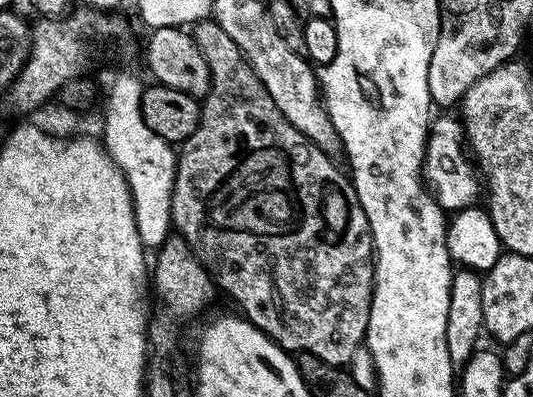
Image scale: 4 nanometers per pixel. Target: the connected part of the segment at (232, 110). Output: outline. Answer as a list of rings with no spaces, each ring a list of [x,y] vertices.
[[[211,17],[201,18],[191,28],[190,34],[195,39],[202,57],[206,57],[206,65],[210,69],[210,89],[204,94],[200,105],[198,129],[190,133],[178,151],[176,160],[176,180],[173,187],[172,224],[175,234],[180,235],[190,245],[190,249],[198,257],[200,265],[207,269],[221,292],[224,291],[241,307],[243,318],[254,324],[262,333],[276,340],[279,347],[289,353],[314,353],[314,357],[322,357],[335,367],[351,364],[356,352],[361,350],[368,334],[370,321],[370,305],[372,304],[372,286],[376,272],[376,256],[372,250],[372,234],[366,213],[358,201],[356,191],[352,187],[351,178],[344,175],[331,163],[329,152],[316,147],[298,128],[286,121],[284,114],[274,105],[274,97],[266,93],[266,85],[254,73],[254,69],[246,61],[242,49],[230,41],[230,36],[222,25],[218,25]]]

